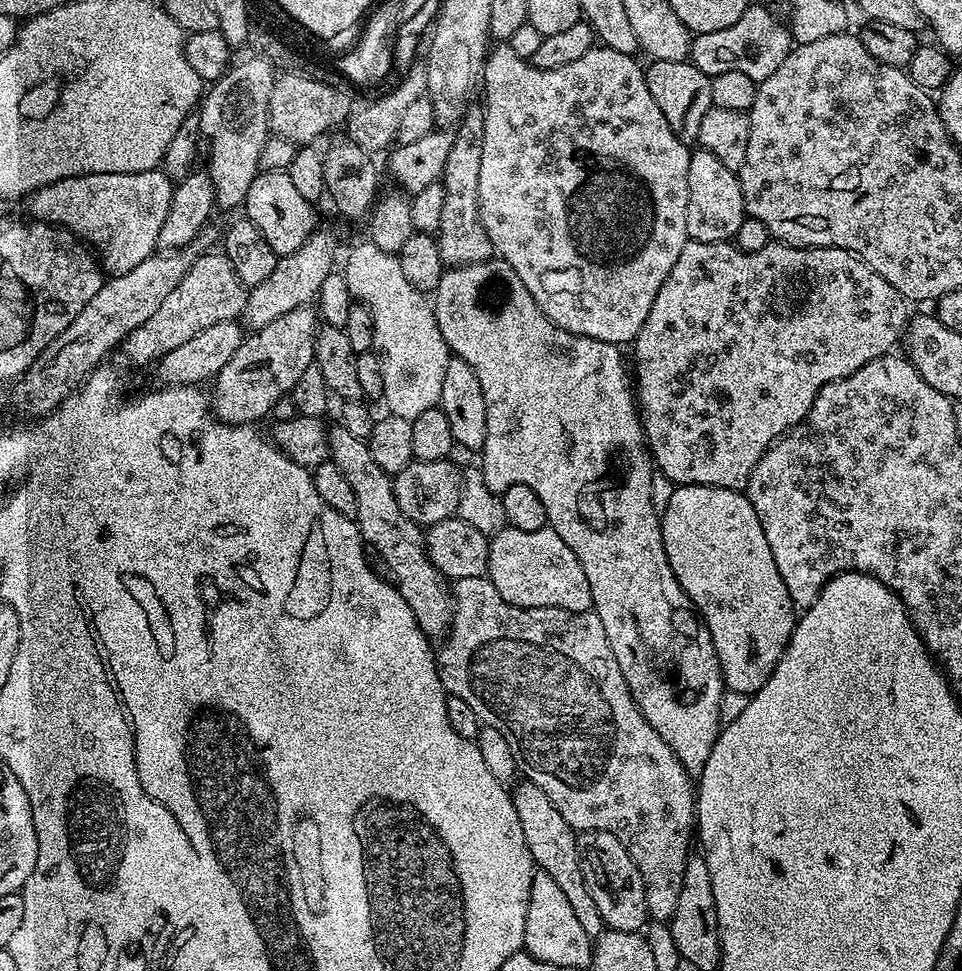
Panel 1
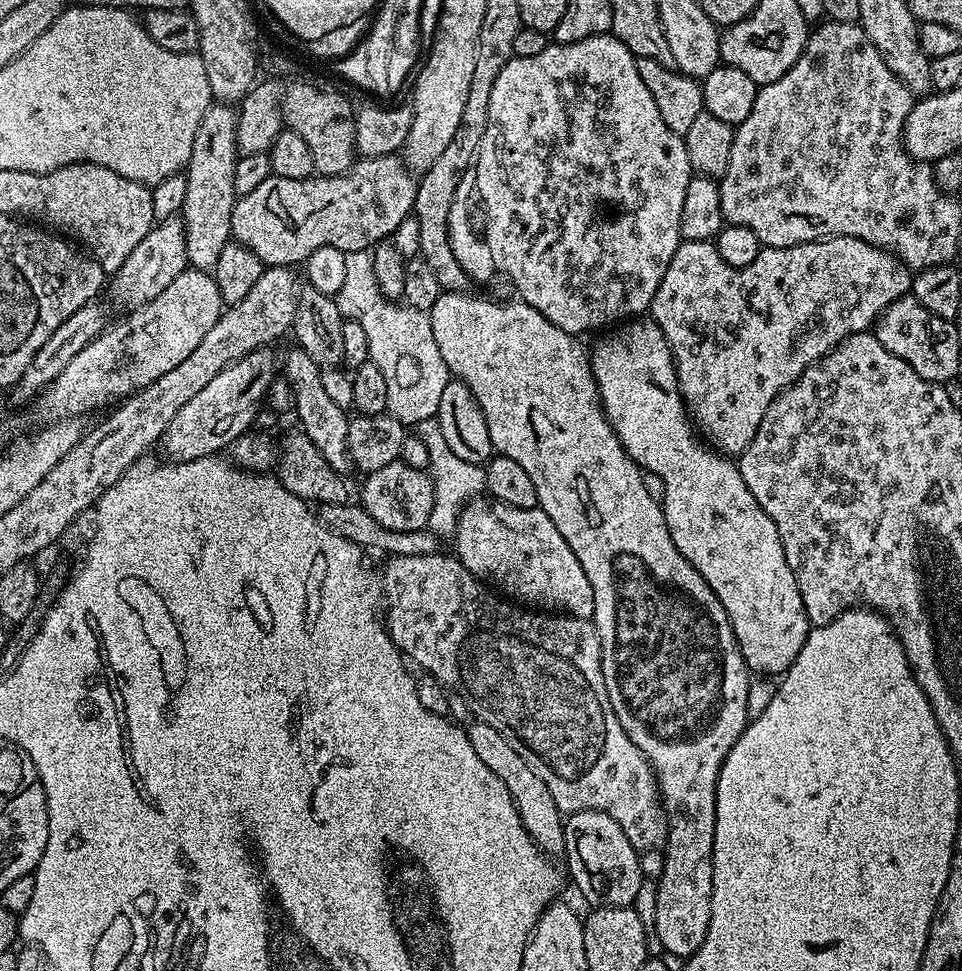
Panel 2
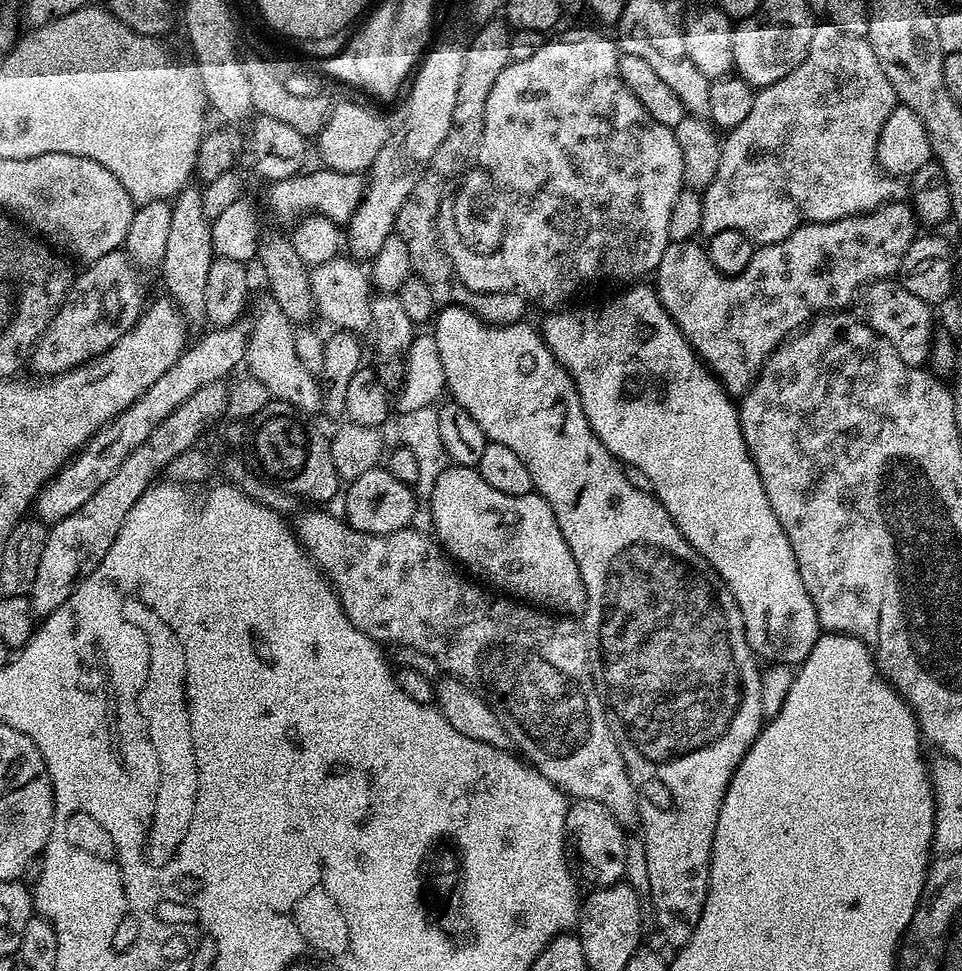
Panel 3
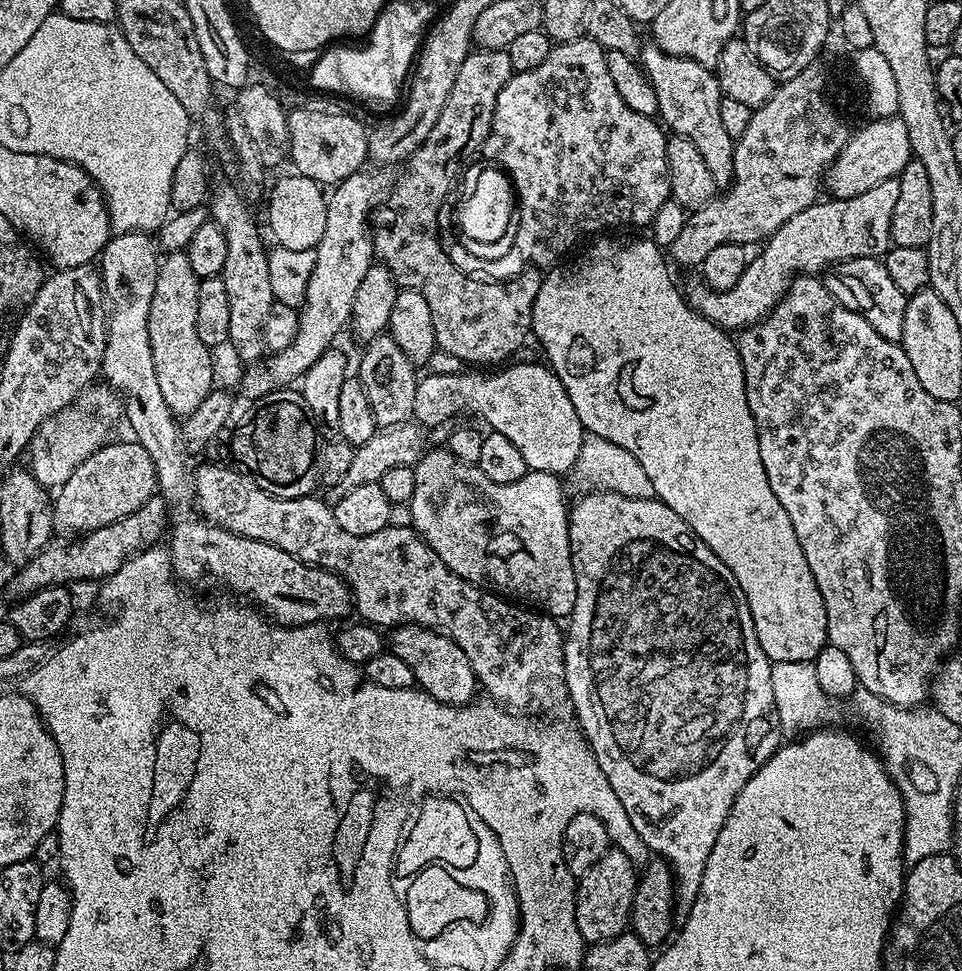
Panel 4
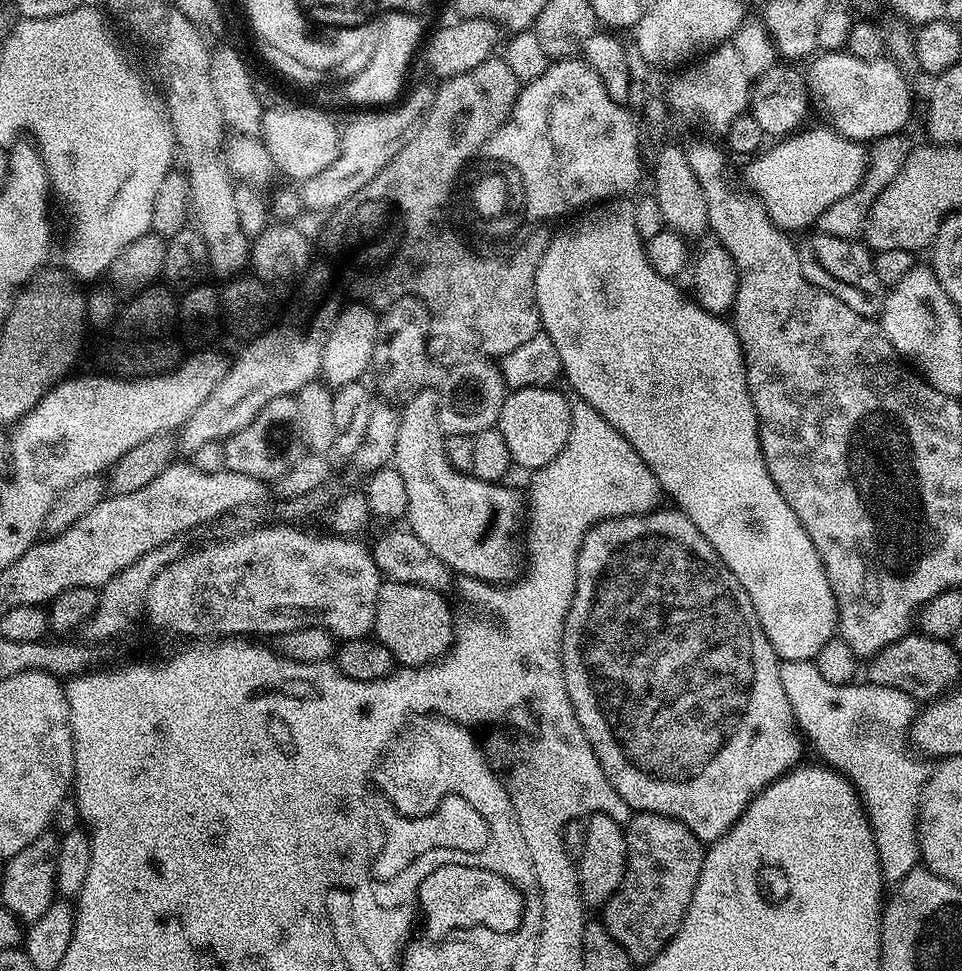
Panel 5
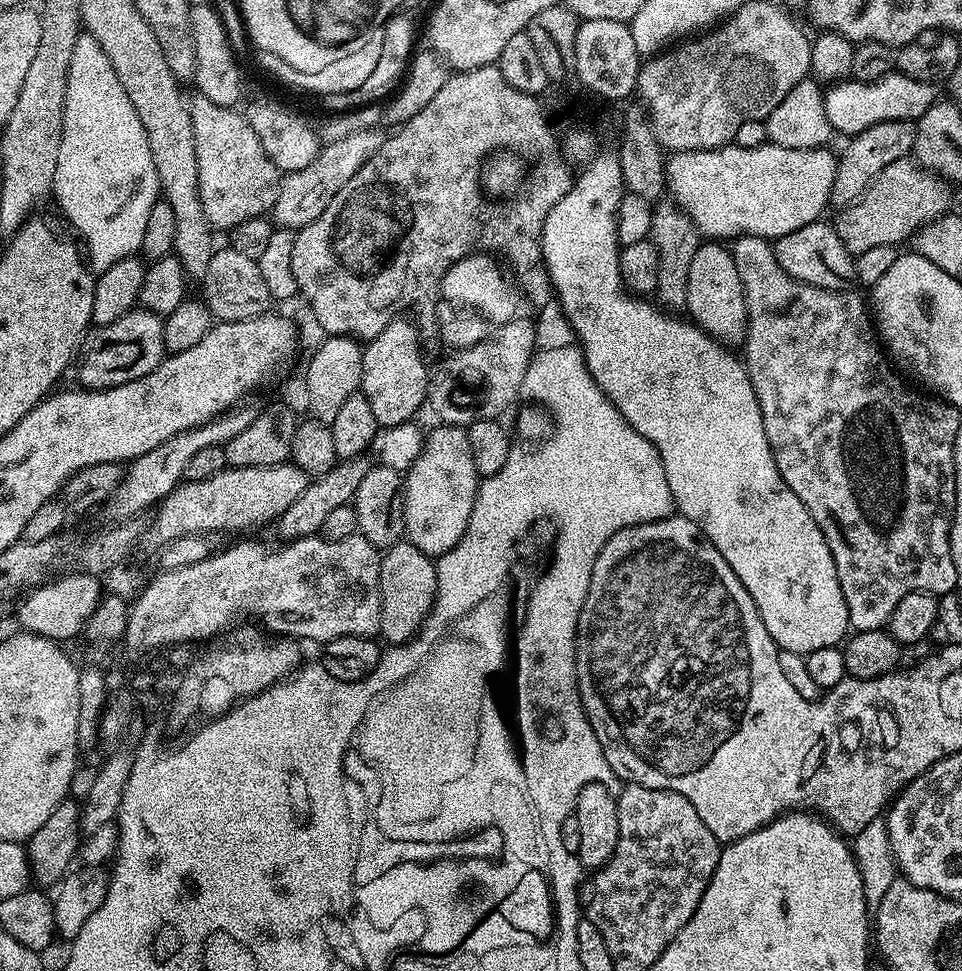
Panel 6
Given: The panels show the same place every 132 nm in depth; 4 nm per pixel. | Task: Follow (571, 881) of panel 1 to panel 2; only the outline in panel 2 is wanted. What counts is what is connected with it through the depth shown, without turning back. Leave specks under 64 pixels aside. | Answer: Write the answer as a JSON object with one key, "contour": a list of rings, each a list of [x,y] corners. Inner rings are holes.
{"contour":[[[472,722],[467,725],[466,731],[468,746],[474,750],[478,758],[482,758],[486,766],[490,766],[490,770],[494,770],[494,774],[498,774],[498,778],[502,778],[502,786],[510,790],[510,798],[518,810],[524,831],[530,834],[532,841],[545,856],[563,857],[564,820],[554,798],[550,798],[550,790],[546,790],[546,782],[542,782],[542,778],[538,778],[538,774],[534,774],[534,770],[530,770],[526,762],[522,762],[522,754],[518,754],[518,750],[514,750],[514,746],[510,746],[510,742],[502,738],[498,730],[494,730],[494,726]]]}

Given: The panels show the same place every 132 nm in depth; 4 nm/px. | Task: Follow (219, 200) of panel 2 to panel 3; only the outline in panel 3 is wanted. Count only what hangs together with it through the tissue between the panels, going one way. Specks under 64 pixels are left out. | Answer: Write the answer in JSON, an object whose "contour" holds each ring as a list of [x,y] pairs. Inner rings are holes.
{"contour":[[[195,186],[183,188],[171,205],[170,234],[167,237],[165,257],[158,267],[164,275],[164,288],[174,301],[185,321],[204,320],[206,306],[206,277],[214,259],[212,250],[212,226],[207,214],[202,210],[201,189]]]}

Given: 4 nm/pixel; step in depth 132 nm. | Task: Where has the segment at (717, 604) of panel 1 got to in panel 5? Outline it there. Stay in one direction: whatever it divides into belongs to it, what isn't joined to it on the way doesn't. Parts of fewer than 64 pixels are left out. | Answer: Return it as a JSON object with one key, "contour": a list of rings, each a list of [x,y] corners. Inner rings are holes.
{"contour":[[[613,198],[589,207],[583,215],[576,218],[581,220],[573,219],[568,222],[573,224],[565,223],[565,228],[552,241],[544,244],[544,252],[540,255],[534,278],[541,329],[554,342],[561,358],[563,379],[568,379],[569,386],[576,391],[575,395],[594,406],[594,410],[598,410],[598,414],[602,414],[602,418],[606,418],[606,422],[610,422],[610,426],[614,426],[614,430],[618,430],[618,434],[622,434],[622,438],[626,438],[626,442],[630,442],[630,446],[638,450],[642,462],[646,462],[654,478],[658,478],[661,493],[667,499],[669,496],[676,503],[673,505],[683,512],[686,518],[690,518],[694,526],[698,526],[698,530],[704,535],[706,542],[710,542],[721,562],[730,569],[734,578],[738,578],[777,657],[780,660],[815,661],[818,650],[822,650],[822,646],[826,646],[826,642],[830,642],[837,635],[836,599],[830,590],[830,578],[826,578],[822,558],[818,558],[818,550],[814,550],[814,542],[810,542],[810,534],[806,534],[802,522],[798,522],[798,514],[790,510],[790,502],[782,498],[778,486],[774,486],[774,478],[770,478],[766,470],[766,462],[760,449],[756,411],[748,393],[744,355],[736,329],[729,321],[727,324],[724,316],[716,316],[713,312],[706,311],[691,295],[683,296],[679,283],[662,278],[662,274],[658,274],[654,266],[650,266],[645,241],[641,240],[638,230],[634,230],[632,206],[631,199]]]}

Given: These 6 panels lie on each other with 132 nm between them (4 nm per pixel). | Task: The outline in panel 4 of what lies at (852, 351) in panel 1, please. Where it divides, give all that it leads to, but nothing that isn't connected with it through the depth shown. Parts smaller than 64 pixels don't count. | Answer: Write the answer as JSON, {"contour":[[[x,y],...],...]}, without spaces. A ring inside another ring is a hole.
{"contour":[[[899,179],[878,182],[878,186],[866,190],[866,194],[858,194],[849,200],[838,200],[828,198],[828,201],[817,203],[806,210],[798,210],[798,214],[786,218],[782,226],[774,235],[763,241],[760,253],[753,255],[748,261],[746,270],[742,278],[738,278],[738,286],[734,286],[725,292],[718,292],[709,288],[703,279],[695,278],[688,285],[683,285],[682,291],[688,305],[702,314],[710,322],[714,322],[725,330],[743,330],[751,324],[757,324],[759,320],[764,320],[778,306],[778,302],[791,286],[792,281],[801,274],[820,274],[833,266],[841,264],[843,260],[853,260],[854,258],[877,258],[883,257],[892,244],[892,234],[890,232],[890,220],[894,218],[894,206],[898,202]]]}

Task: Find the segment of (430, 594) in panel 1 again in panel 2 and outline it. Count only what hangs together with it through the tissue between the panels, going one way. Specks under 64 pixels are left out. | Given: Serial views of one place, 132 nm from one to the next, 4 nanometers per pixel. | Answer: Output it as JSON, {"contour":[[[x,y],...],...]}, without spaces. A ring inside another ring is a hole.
{"contour":[[[292,346],[285,356],[282,356],[282,376],[292,387],[294,394],[294,416],[300,419],[299,427],[308,435],[310,442],[318,446],[322,458],[330,462],[330,466],[341,474],[353,471],[352,459],[348,456],[348,422],[349,413],[333,402],[322,386],[322,370],[299,346]]]}

